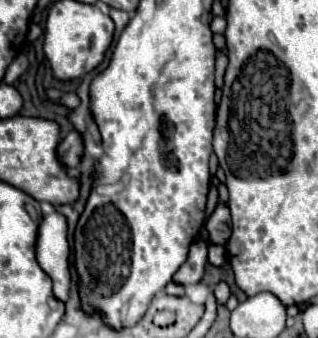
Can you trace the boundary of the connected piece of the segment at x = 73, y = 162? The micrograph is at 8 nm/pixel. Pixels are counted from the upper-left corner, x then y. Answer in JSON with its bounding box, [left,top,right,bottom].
[60,130,84,168]

